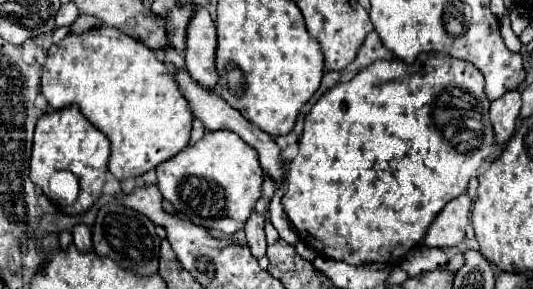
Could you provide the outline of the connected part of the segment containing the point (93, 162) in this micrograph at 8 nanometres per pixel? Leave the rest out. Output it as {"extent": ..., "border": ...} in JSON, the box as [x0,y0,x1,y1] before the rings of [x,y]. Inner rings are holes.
{"extent":[31,106,109,216],"border":[[[69,106],[51,114],[43,114],[35,126],[35,142],[31,154],[31,182],[41,188],[41,192],[49,198],[49,178],[59,170],[69,170],[79,180],[79,196],[67,208],[67,214],[77,216],[85,214],[101,196],[105,180],[107,180],[107,162],[109,162],[109,140],[101,130],[97,130],[79,110],[77,106]]]}

